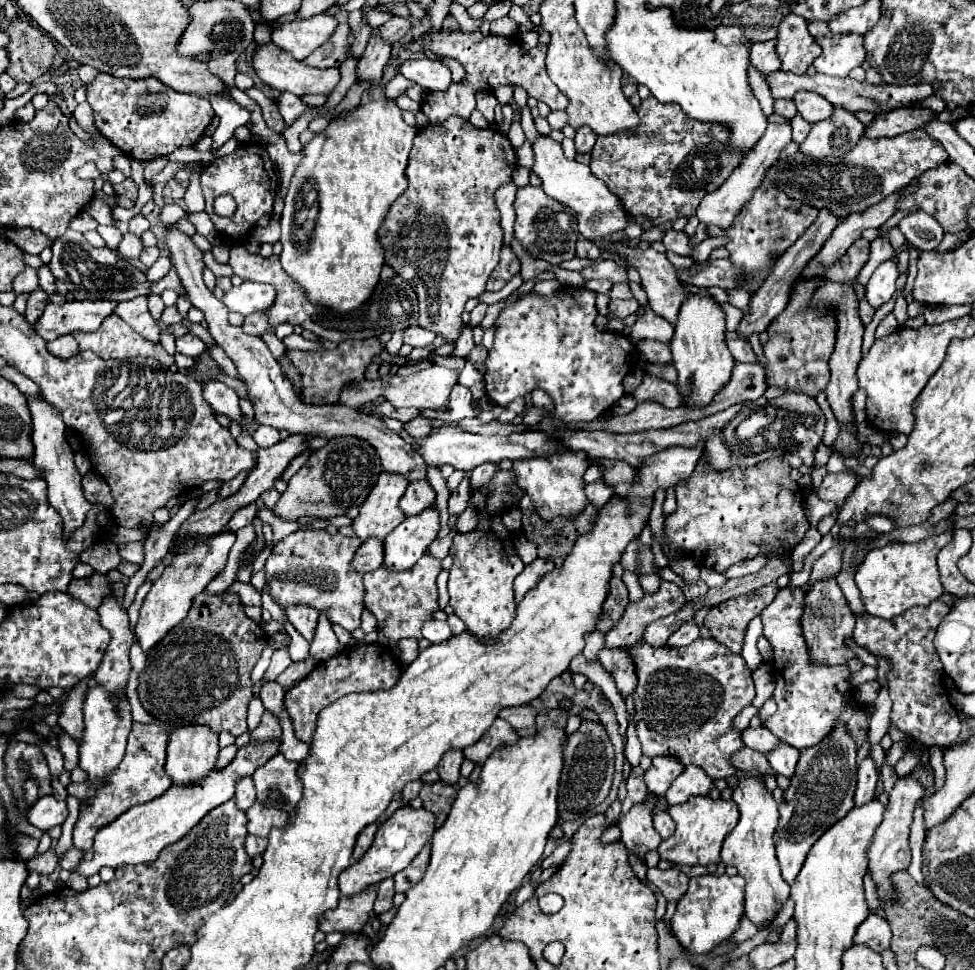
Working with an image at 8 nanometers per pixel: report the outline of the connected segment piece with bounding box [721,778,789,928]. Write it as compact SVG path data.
M741 778L737 788L733 790L733 800L739 806L741 818L739 824L723 842L721 862L725 866L735 866L739 870L739 876L747 880L745 914L757 924L757 928L763 928L763 922L775 918L783 902L789 898L789 884L783 882L781 878L779 862L775 856L775 844L773 844L773 832L779 820L777 802L767 792L765 782L761 778Z

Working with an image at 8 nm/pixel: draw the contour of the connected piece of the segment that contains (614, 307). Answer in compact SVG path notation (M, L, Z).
M629 298L629 300L611 300L611 312L613 312L613 316L617 316L617 318L627 318L629 314L633 314L633 312L637 312L637 308L639 308L639 302L635 300L635 298Z

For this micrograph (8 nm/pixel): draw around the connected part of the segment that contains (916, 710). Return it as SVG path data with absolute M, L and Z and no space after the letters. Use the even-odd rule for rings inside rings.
M935 600L929 606L915 606L899 614L899 618L877 618L869 614L855 616L855 630L853 640L857 646L865 648L873 656L881 656L891 664L891 670L887 672L887 684L889 684L889 696L893 700L891 720L895 726L911 736L913 740L923 742L925 746L941 746L949 748L959 738L959 714L953 708L949 694L945 692L941 678L943 678L943 666L939 662L939 656L935 654L933 638L935 630L941 624L941 620L951 612L951 606Z

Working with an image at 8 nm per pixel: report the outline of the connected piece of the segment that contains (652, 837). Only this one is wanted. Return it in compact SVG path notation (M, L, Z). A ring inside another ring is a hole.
M651 794L641 804L635 804L621 820L621 840L627 848L631 848L637 856L643 858L647 850L655 850L661 844L661 836L653 828L653 808L657 804L657 796Z

